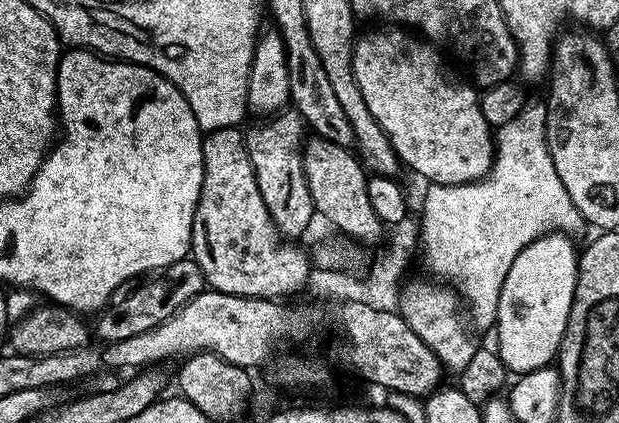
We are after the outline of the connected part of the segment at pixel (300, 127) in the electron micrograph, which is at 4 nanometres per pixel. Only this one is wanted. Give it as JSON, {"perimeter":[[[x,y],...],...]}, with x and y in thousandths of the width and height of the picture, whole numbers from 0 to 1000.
{"perimeter":[[[457,260],[396,314],[401,364],[426,468],[433,506],[449,537],[451,560],[488,558],[511,520],[504,461],[499,456],[498,426],[493,421],[489,343],[498,329],[498,305],[486,274],[473,260]]]}

